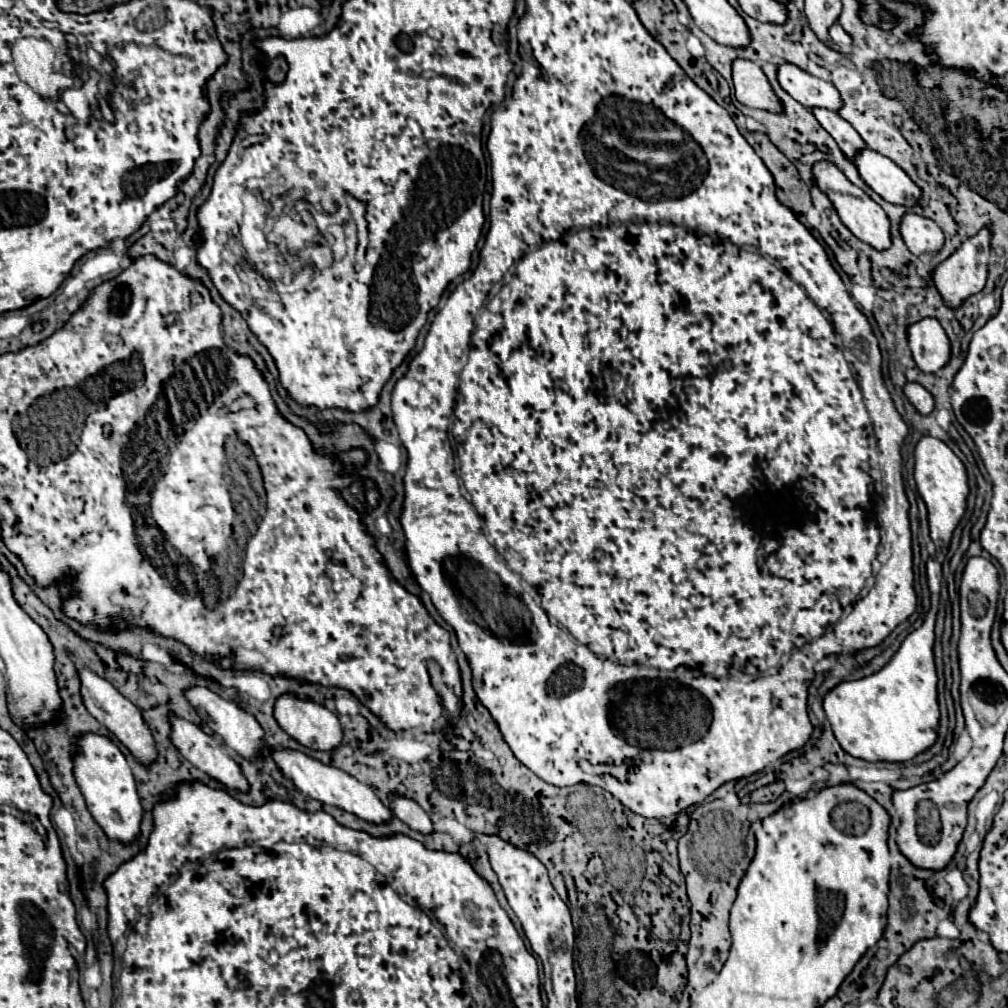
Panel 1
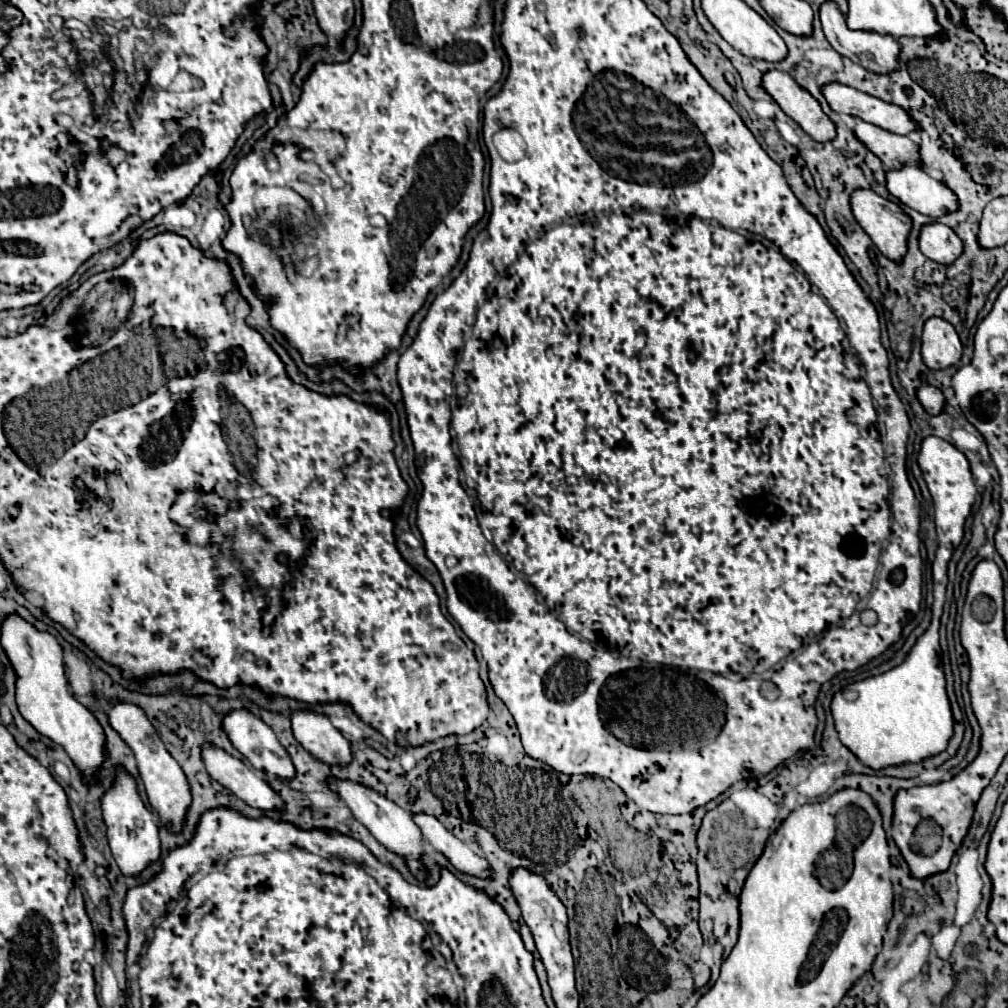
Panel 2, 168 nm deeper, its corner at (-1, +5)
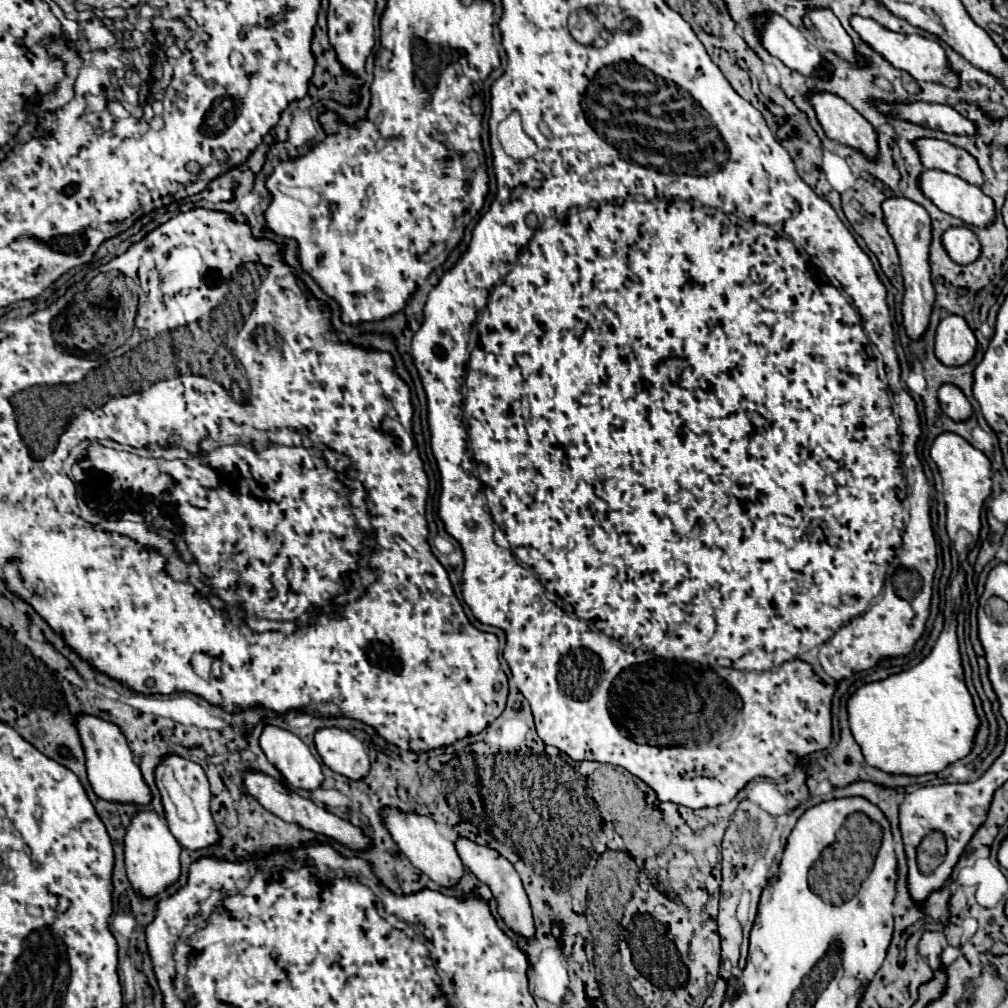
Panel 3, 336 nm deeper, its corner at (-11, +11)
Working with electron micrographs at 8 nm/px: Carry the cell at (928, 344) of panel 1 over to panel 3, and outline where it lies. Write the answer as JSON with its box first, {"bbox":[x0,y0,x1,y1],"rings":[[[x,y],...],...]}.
{"bbox":[935,316,977,366],"rings":[[[947,316],[941,320],[935,336],[935,356],[945,366],[967,364],[977,348],[975,334],[961,316]]]}

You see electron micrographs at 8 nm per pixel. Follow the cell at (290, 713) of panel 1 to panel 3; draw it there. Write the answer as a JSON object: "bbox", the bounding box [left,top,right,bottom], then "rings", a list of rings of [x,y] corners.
{"bbox":[315,728,369,780],"rings":[[[323,728],[315,734],[315,746],[321,760],[337,774],[351,780],[363,780],[369,774],[369,756],[361,740],[339,728]]]}

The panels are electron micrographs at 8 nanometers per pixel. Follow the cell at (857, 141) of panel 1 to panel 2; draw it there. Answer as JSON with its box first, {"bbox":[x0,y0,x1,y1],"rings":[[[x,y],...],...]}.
{"bbox":[853,118,919,170],"rings":[[[855,118],[853,134],[859,142],[863,142],[889,170],[901,168],[905,162],[919,166],[919,154],[917,144],[913,144],[909,138],[891,134],[879,126],[871,126],[869,122],[863,122],[861,118]]]}

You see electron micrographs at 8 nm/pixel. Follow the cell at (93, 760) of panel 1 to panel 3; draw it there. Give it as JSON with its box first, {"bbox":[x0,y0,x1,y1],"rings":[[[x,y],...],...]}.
{"bbox":[125,810,181,898],"rings":[[[143,810],[131,820],[131,826],[127,828],[125,834],[125,868],[133,890],[141,898],[157,896],[159,892],[167,890],[171,884],[179,882],[181,876],[179,854],[181,854],[181,844],[175,840],[167,824],[155,812]]]}

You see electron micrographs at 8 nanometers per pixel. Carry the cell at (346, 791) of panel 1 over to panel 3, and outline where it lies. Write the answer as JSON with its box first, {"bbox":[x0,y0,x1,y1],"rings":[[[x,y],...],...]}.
{"bbox":[383,808,465,888],"rings":[[[385,808],[383,818],[385,818],[385,824],[387,824],[395,844],[399,846],[399,850],[409,858],[409,862],[413,866],[417,866],[421,872],[425,872],[435,884],[453,888],[463,878],[465,866],[463,866],[461,858],[457,856],[455,844],[451,840],[443,838],[443,834],[439,832],[439,828],[433,820],[429,820],[427,816],[419,816],[419,814],[405,814],[395,808]]]}

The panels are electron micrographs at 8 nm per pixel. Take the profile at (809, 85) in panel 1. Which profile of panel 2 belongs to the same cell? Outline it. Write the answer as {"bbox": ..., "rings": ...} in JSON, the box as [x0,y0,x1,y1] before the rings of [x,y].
{"bbox":[821,82,915,134],"rings":[[[829,82],[821,86],[821,94],[825,96],[833,112],[857,116],[865,122],[871,122],[895,134],[909,134],[915,130],[915,122],[909,118],[905,110],[901,110],[895,104],[887,104],[875,96],[869,96],[865,92],[859,92],[851,86]]]}

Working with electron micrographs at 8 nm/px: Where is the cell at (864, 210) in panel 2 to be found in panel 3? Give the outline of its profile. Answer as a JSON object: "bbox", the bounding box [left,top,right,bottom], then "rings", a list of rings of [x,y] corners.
{"bbox":[883,198,935,340],"rings":[[[889,198],[883,202],[885,224],[889,234],[895,240],[899,258],[901,258],[901,274],[905,280],[905,296],[903,296],[903,326],[911,340],[919,340],[929,326],[929,316],[935,302],[935,290],[931,284],[931,268],[929,268],[929,246],[931,246],[931,218],[927,210],[907,198]]]}

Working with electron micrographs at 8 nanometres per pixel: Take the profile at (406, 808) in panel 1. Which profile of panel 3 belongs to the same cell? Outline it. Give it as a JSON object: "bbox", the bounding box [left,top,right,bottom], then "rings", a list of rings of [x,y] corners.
{"bbox":[457,838,535,940],"rings":[[[459,838],[457,844],[457,854],[461,856],[463,864],[483,882],[489,886],[489,890],[493,892],[493,898],[497,902],[497,912],[499,916],[503,918],[503,922],[517,934],[517,936],[523,936],[527,940],[533,940],[535,936],[535,924],[533,924],[533,916],[531,916],[531,908],[529,908],[529,900],[527,900],[527,894],[525,894],[525,888],[521,884],[521,878],[519,874],[515,872],[513,864],[509,860],[505,860],[499,852],[491,850],[491,848],[485,848],[485,846],[479,846],[471,840],[465,840],[465,838]]]}

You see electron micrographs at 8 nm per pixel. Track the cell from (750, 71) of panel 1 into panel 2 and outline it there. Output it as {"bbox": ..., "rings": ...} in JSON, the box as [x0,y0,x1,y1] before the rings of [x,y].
{"bbox":[761,70,835,142],"rings":[[[767,70],[761,76],[761,88],[793,118],[813,140],[827,142],[835,138],[833,122],[823,114],[819,102],[799,88],[787,72]]]}

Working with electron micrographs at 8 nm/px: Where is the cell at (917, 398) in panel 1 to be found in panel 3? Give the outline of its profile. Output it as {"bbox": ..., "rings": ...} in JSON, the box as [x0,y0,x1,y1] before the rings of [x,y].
{"bbox":[939,384,973,422],"rings":[[[943,384],[939,390],[939,404],[941,410],[955,422],[963,422],[969,420],[973,414],[973,408],[969,404],[969,400],[965,398],[965,394],[953,386],[953,384]]]}

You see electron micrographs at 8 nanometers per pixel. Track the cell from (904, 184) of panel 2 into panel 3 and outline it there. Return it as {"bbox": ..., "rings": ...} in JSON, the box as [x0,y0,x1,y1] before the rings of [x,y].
{"bbox":[921,170,995,228],"rings":[[[925,170],[921,174],[921,190],[923,194],[943,212],[955,216],[955,218],[961,218],[965,224],[973,224],[973,226],[979,226],[979,228],[985,228],[989,224],[993,224],[995,220],[995,204],[989,196],[985,196],[981,192],[979,186],[975,184],[969,184],[965,180],[961,180],[959,176],[953,176],[953,174],[947,174],[947,172],[937,172],[937,170]]]}

